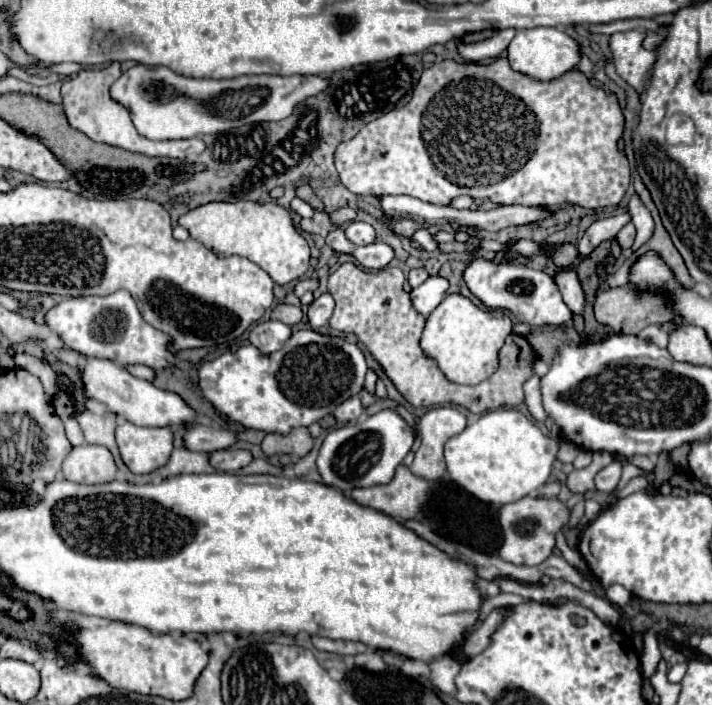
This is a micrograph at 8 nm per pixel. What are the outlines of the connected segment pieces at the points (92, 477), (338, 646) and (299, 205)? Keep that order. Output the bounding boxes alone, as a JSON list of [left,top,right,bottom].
[[61,444,117,484],[311,636,367,654],[290,196,314,216]]

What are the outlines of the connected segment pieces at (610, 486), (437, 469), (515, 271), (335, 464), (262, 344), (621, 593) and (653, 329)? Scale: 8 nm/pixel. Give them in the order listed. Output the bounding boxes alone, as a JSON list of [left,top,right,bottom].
[[595,460,623,492],[409,406,467,480],[465,258,573,334],[317,410,413,492],[249,320,291,354],[607,584,631,606],[638,324,667,348]]

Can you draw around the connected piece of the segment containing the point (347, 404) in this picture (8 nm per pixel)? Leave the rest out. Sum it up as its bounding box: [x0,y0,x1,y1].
[333,396,363,422]

